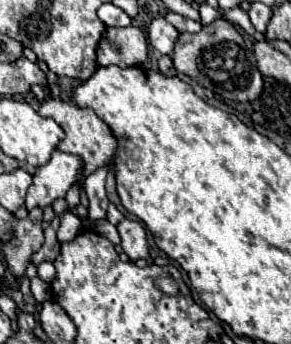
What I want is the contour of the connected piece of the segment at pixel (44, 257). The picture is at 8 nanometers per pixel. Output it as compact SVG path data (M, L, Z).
M55 219L51 225L44 230L44 243L42 247L32 256L32 262L37 266L43 261L53 262L59 254L60 243L57 240L56 230L59 220Z

